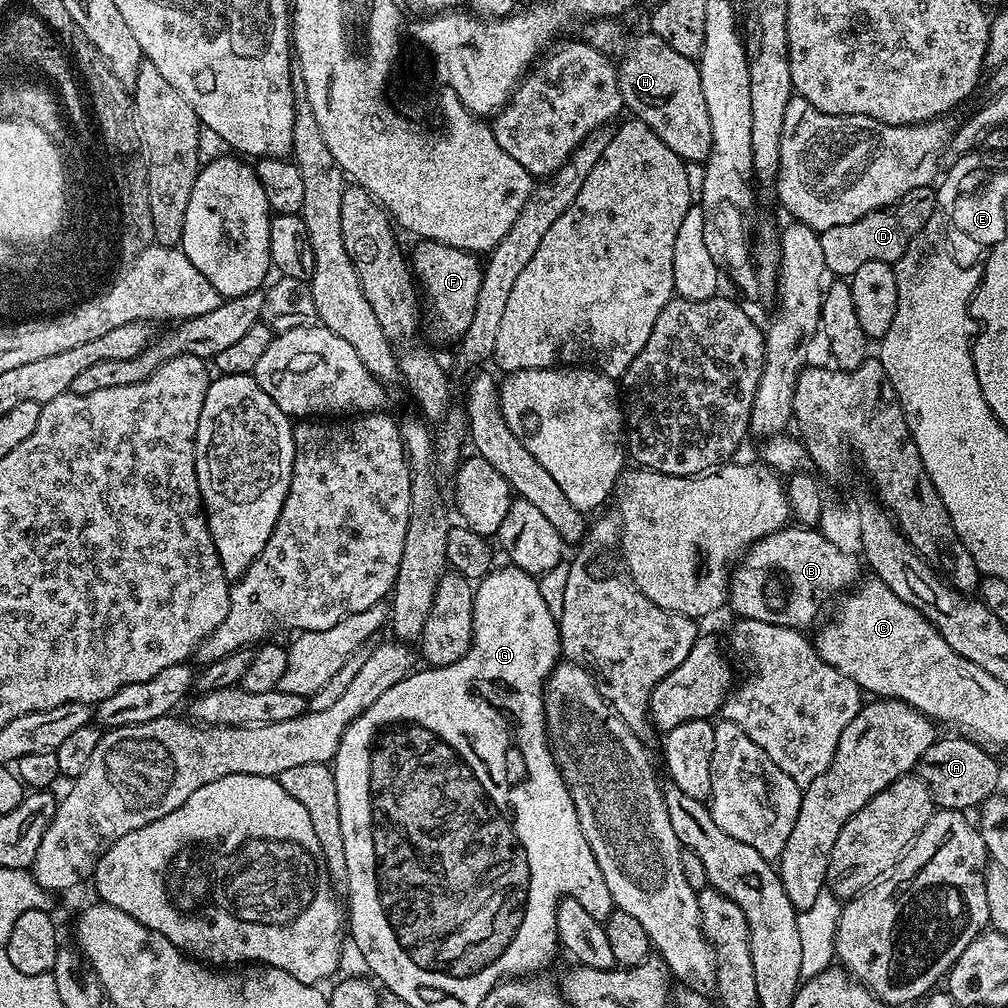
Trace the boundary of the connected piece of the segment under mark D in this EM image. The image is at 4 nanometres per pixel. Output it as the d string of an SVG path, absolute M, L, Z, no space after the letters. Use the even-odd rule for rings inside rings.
M918 187L908 191L890 207L880 208L856 222L834 226L820 233L826 270L831 275L834 273L835 277L848 278L865 262L882 261L895 264L905 253L906 246L916 239L918 233L924 231L926 222L937 208L935 191L931 187Z

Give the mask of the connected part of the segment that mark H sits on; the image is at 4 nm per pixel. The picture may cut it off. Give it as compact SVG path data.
M651 30L645 31L618 60L618 82L624 107L635 119L646 122L674 154L686 162L703 162L712 149L710 113L702 95L699 63L691 56L678 54Z

